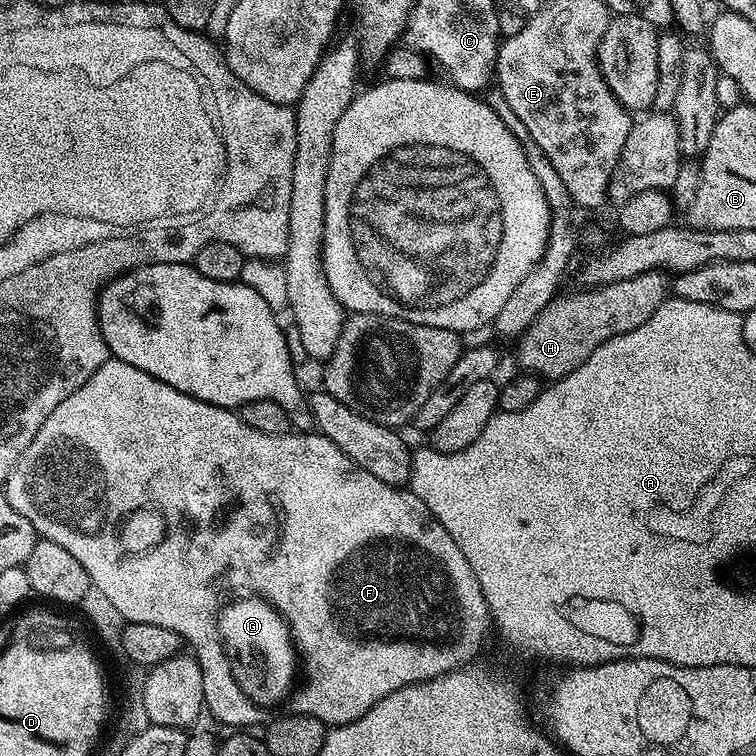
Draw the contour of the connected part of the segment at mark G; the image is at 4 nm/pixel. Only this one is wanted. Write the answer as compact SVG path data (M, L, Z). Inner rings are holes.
M241 597L232 601L229 601L228 604L224 606L224 608L221 609L221 614L219 617L219 632L220 636L224 640L225 647L229 649L229 651L236 657L237 663L240 665L245 666L244 672L242 668L242 674L244 677L244 674L246 678L244 677L244 685L245 685L245 692L247 694L247 697L250 698L252 702L254 702L258 707L260 707L262 710L269 710L268 708L272 708L274 706L280 705L288 696L293 693L296 681L294 682L294 678L298 676L298 663L299 663L299 653L296 650L296 645L292 639L292 632L289 630L288 623L285 622L284 617L281 615L280 612L276 610L275 607L273 607L272 604L270 604L268 601L261 599L260 597Z

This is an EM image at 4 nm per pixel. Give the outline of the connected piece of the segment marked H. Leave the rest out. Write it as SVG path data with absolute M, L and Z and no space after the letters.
M657 270L579 291L569 296L557 294L519 337L516 360L523 371L551 382L578 370L578 366L582 366L582 362L586 362L586 358L590 358L602 342L618 334L638 330L642 322L650 319L658 306L669 299L670 280L663 271Z

